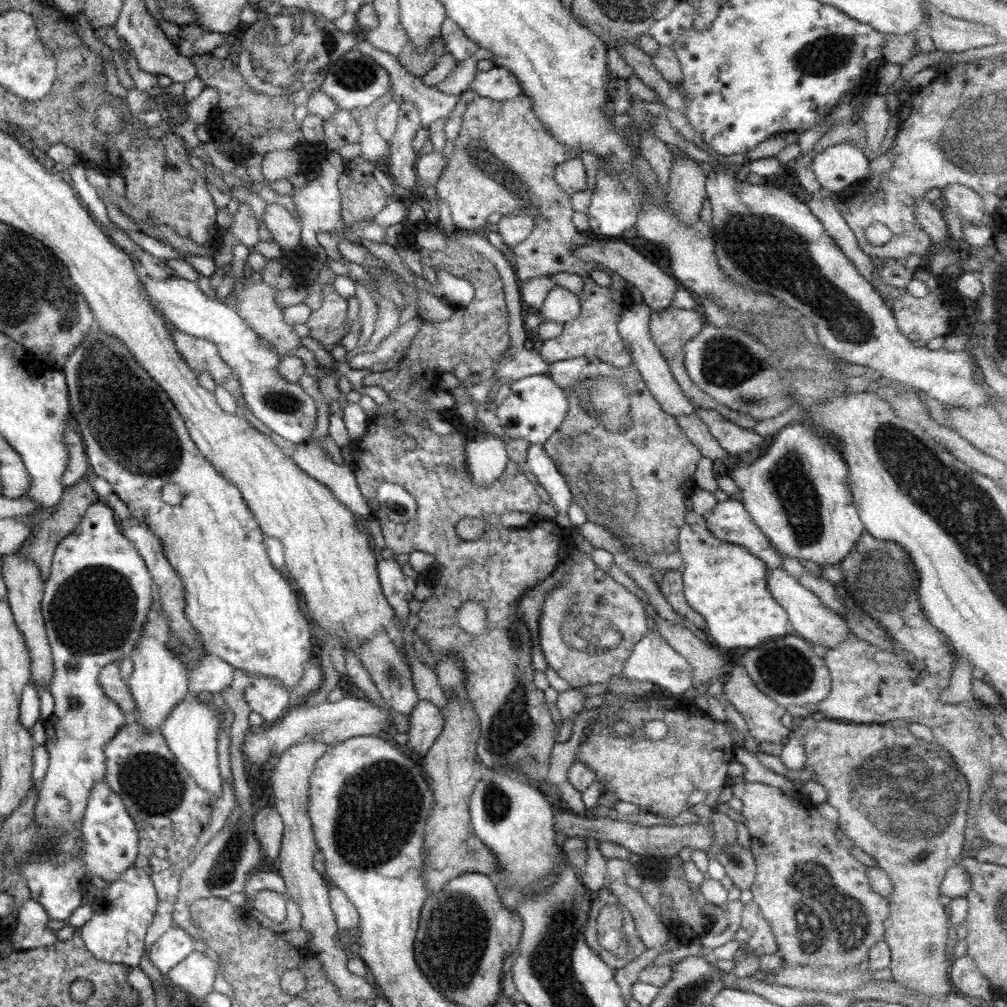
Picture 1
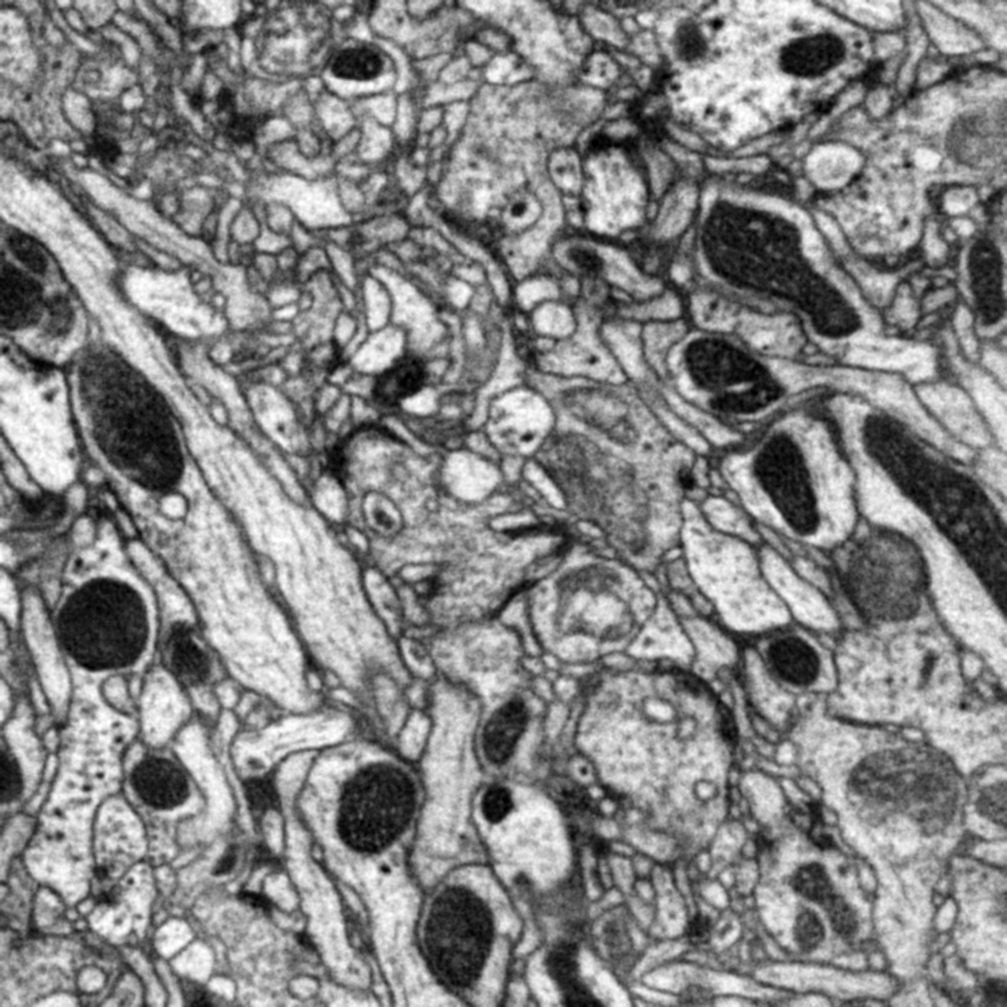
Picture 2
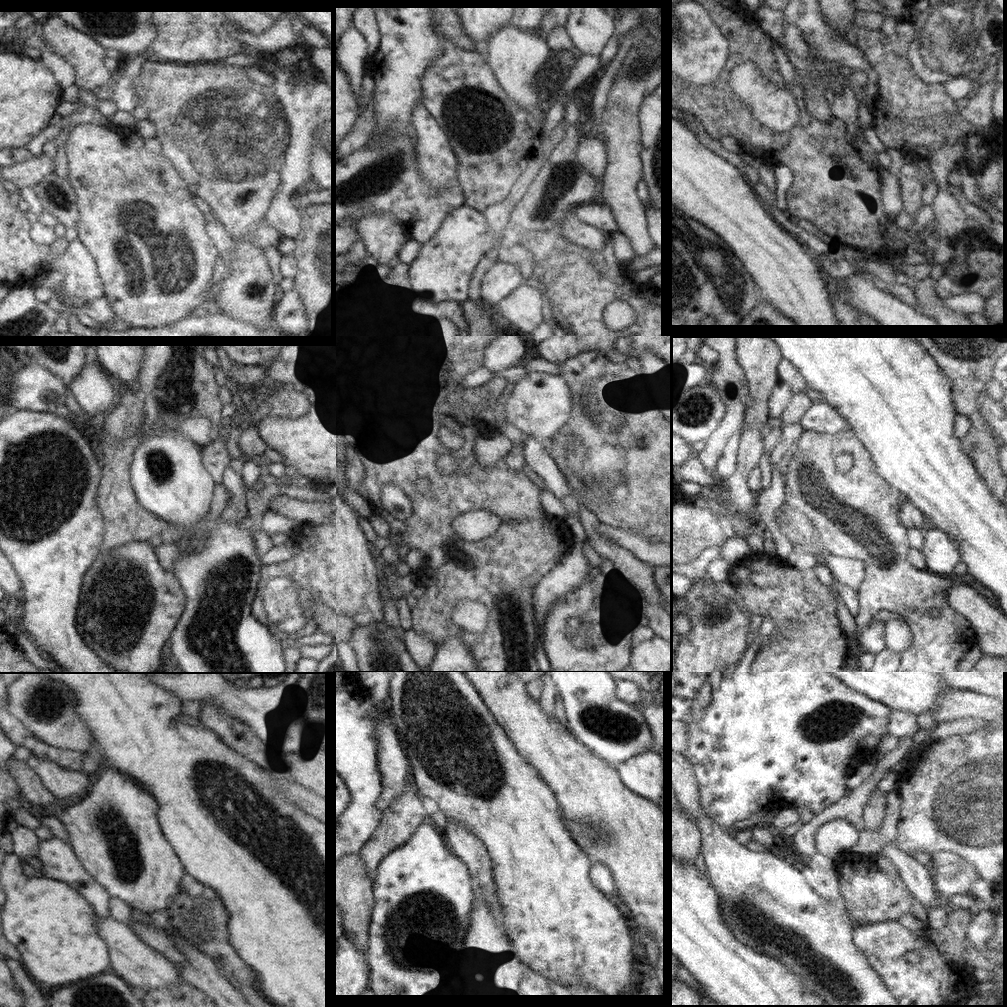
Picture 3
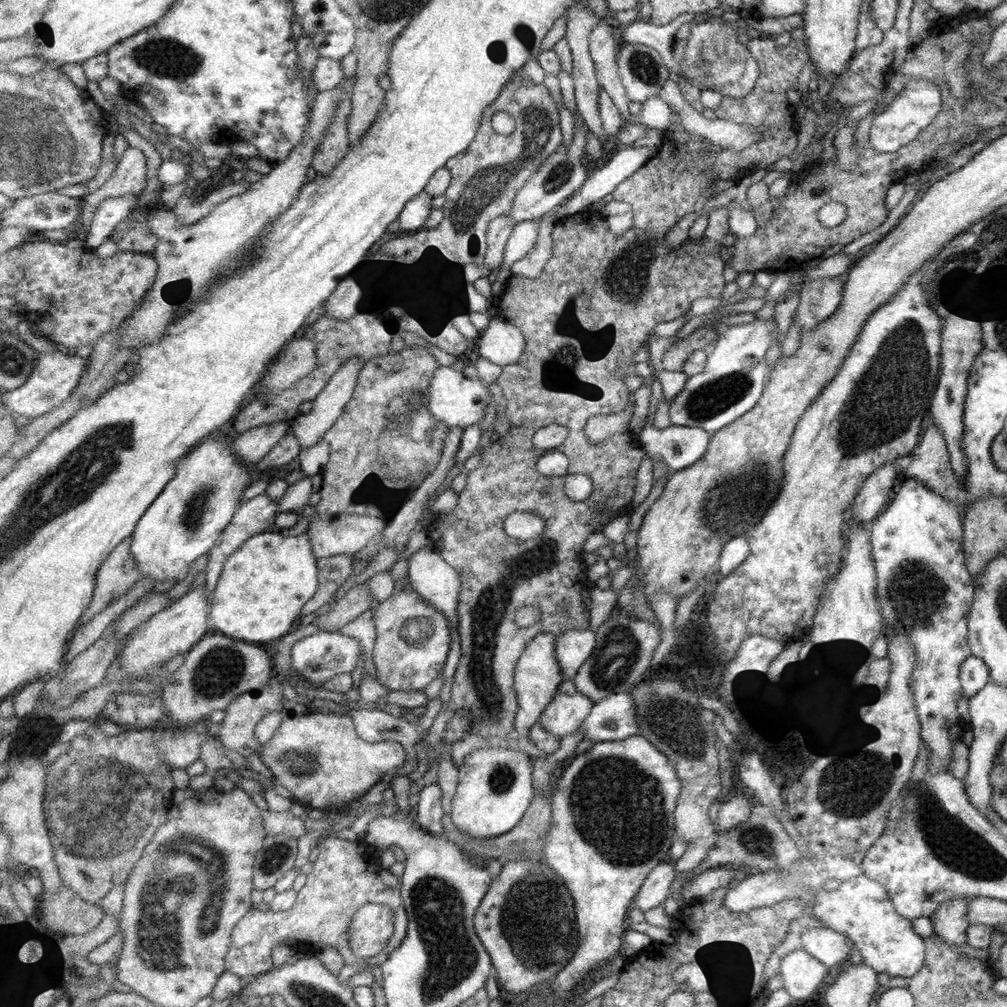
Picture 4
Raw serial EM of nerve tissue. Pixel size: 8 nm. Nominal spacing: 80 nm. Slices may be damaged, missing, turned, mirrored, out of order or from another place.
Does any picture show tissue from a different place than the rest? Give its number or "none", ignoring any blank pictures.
none

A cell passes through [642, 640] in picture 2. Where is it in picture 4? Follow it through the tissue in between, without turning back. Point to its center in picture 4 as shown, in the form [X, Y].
[320, 657]

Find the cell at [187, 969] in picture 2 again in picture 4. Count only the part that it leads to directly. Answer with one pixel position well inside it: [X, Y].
[802, 974]

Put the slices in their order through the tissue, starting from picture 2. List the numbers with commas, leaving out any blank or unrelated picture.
2, 1, 3, 4

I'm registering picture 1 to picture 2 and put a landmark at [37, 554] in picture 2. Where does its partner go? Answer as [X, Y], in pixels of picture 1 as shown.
[29, 542]

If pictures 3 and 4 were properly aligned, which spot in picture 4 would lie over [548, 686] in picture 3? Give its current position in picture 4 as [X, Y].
[781, 355]

